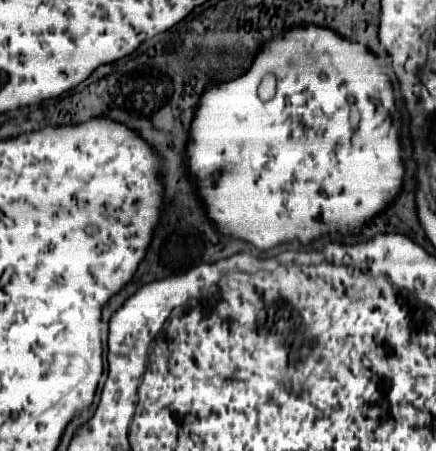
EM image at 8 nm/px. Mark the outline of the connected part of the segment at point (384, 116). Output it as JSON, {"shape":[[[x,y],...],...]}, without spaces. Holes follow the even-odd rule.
{"shape":[[[308,25],[308,27],[298,27],[298,29],[292,29],[292,31],[284,33],[284,35],[274,37],[270,43],[266,43],[260,49],[260,53],[256,55],[252,67],[242,77],[238,77],[234,81],[228,81],[228,83],[220,83],[220,85],[210,85],[204,91],[200,107],[198,107],[194,117],[196,119],[192,121],[192,131],[190,131],[192,139],[190,139],[188,147],[186,147],[186,153],[188,153],[190,171],[196,175],[198,185],[200,185],[198,193],[206,201],[208,217],[216,223],[216,227],[222,233],[246,239],[248,243],[252,243],[254,247],[258,247],[262,251],[266,251],[266,249],[270,249],[270,247],[274,247],[278,243],[294,241],[294,239],[300,239],[302,243],[310,243],[312,239],[320,237],[322,233],[330,233],[330,231],[340,231],[340,233],[350,231],[350,233],[354,233],[372,215],[380,213],[400,193],[404,167],[402,167],[400,143],[398,143],[398,125],[400,125],[400,121],[398,121],[398,115],[394,111],[394,91],[392,91],[390,77],[380,69],[376,57],[370,51],[342,39],[342,35],[336,35],[334,31]],[[268,73],[272,73],[276,77],[276,83],[278,83],[276,85],[276,95],[270,101],[260,101],[258,85],[262,83],[262,79]]]}

